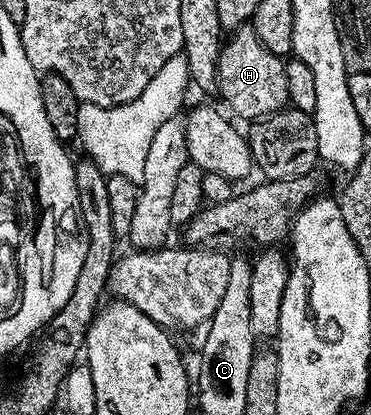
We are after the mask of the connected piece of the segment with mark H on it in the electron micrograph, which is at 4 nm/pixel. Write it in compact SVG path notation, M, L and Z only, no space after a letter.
M251 24L242 25L231 34L232 37L223 42L220 47L218 59L218 97L221 97L234 112L247 119L263 119L270 113L278 113L289 104L286 91L286 71L284 61L274 54L269 53L268 48L258 39L258 35L252 31Z

